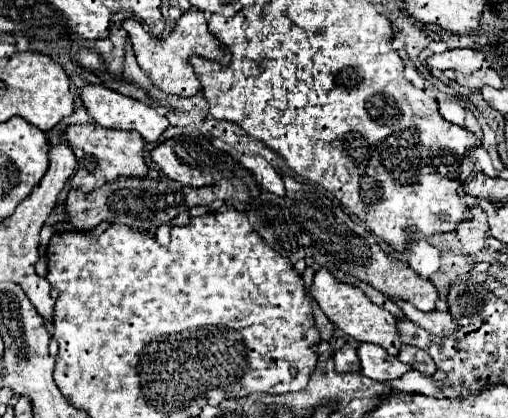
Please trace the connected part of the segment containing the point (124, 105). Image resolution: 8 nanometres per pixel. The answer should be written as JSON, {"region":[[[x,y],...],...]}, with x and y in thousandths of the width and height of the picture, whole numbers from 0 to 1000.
{"region":[[[177,199],[161,203],[157,232],[165,242],[165,256],[181,275],[185,294],[193,294],[201,304],[217,304],[217,309],[264,309],[287,337],[311,337],[311,328],[331,304],[331,285],[323,275],[315,275],[303,256],[295,256],[295,251],[287,251],[280,242],[268,242],[268,237],[244,232],[232,218],[220,218],[213,208],[205,208],[205,203],[177,203]]]}

